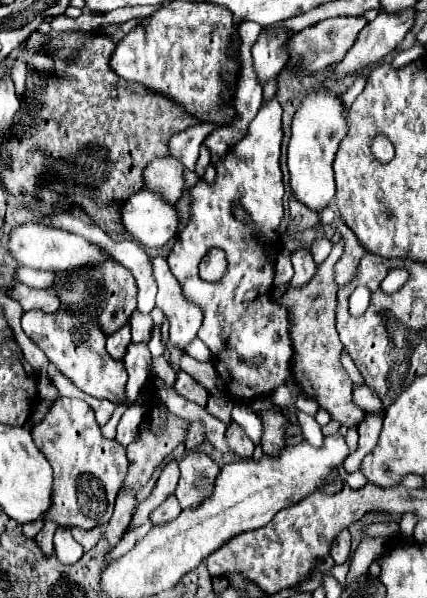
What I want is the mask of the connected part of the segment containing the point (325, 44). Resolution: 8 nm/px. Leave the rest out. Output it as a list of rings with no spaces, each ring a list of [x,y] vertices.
[[[345,16],[345,18],[327,18],[301,32],[293,32],[291,44],[287,44],[287,56],[289,56],[287,64],[291,68],[297,68],[299,74],[321,72],[321,70],[337,64],[339,60],[343,60],[347,50],[353,46],[357,34],[361,32],[361,28],[365,24],[367,24],[367,20],[363,16]]]

